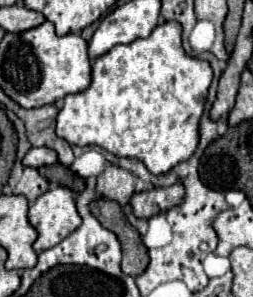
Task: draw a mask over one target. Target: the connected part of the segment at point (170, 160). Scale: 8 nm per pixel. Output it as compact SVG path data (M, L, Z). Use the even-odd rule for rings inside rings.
M162 22L160 26L154 28L154 32L148 36L148 38L138 38L130 44L120 44L120 46L114 46L108 54L100 56L98 60L92 62L92 84L88 90L84 92L78 92L78 94L70 94L64 98L64 108L60 110L58 118L56 118L56 134L64 140L68 140L70 144L76 144L76 146L100 146L116 156L126 156L126 158L136 158L140 162L146 164L146 168L152 172L152 174L166 174L170 172L176 164L188 160L196 148L198 148L198 142L200 142L200 118L202 118L202 112L206 108L206 96L208 96L208 88L210 88L210 82L212 82L214 74L212 74L212 68L206 60L198 60L198 58L186 58L186 52L182 48L182 26L178 22Z

